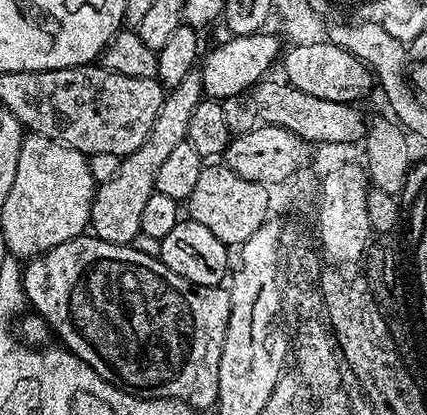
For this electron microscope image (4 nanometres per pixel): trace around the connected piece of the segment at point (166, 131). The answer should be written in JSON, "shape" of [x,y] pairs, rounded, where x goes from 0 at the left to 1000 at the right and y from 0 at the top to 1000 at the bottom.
{"shape":[[[443,183],[419,207],[410,207],[382,234],[379,258],[347,318],[342,335],[319,366],[293,373],[276,400],[276,412],[232,446],[220,463],[211,494],[208,561],[222,573],[260,583],[274,593],[311,586],[328,545],[328,508],[347,482],[351,465],[363,460],[361,434],[370,422],[375,395],[393,381],[403,357],[436,335],[440,289],[459,251],[475,243],[473,200],[461,186]]]}

